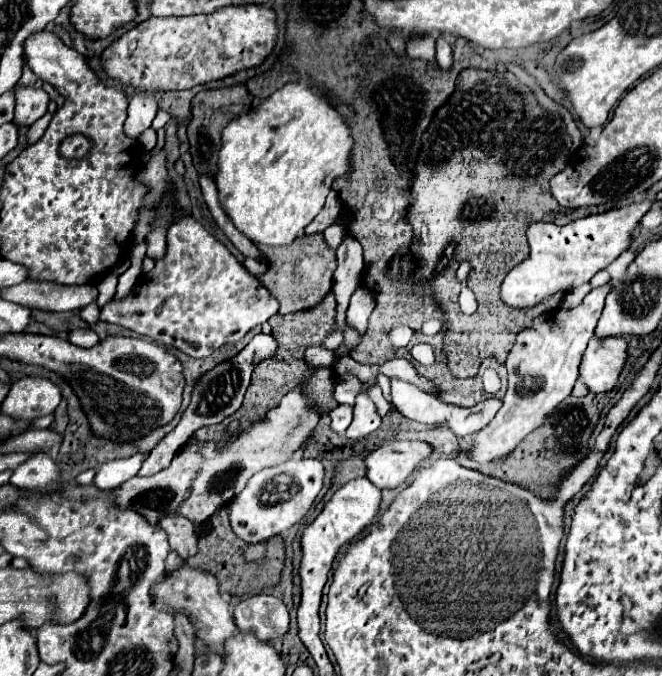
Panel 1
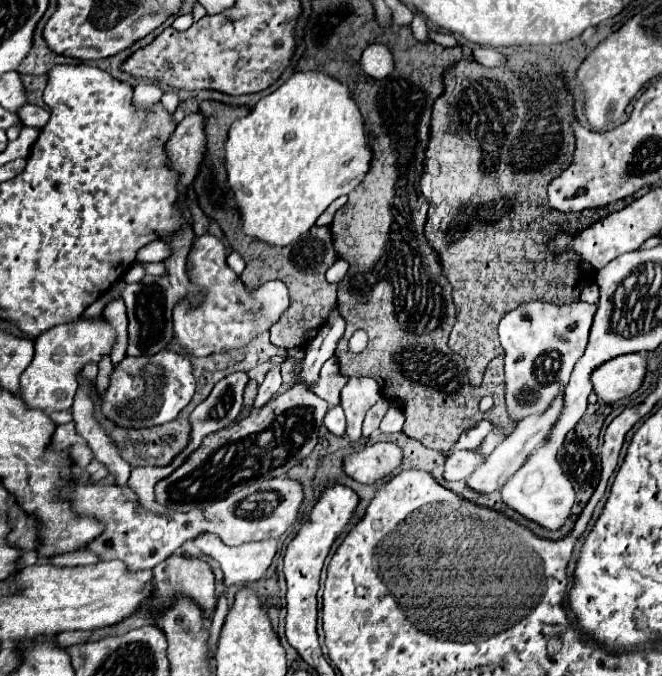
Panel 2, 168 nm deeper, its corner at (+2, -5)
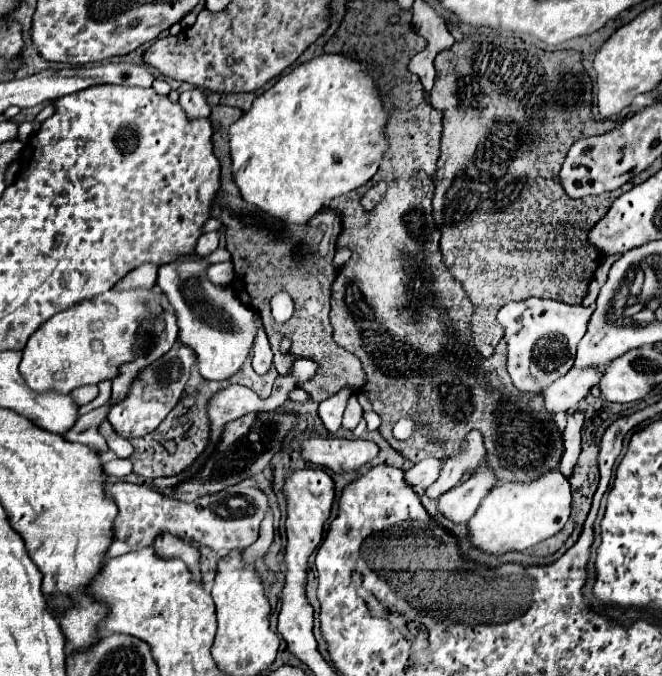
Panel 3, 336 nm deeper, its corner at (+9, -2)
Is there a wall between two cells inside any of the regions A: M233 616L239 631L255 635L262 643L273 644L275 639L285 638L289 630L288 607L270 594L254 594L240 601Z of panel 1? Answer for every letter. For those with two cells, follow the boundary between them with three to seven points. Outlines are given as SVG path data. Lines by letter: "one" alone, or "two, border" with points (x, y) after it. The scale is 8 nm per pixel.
A: one

